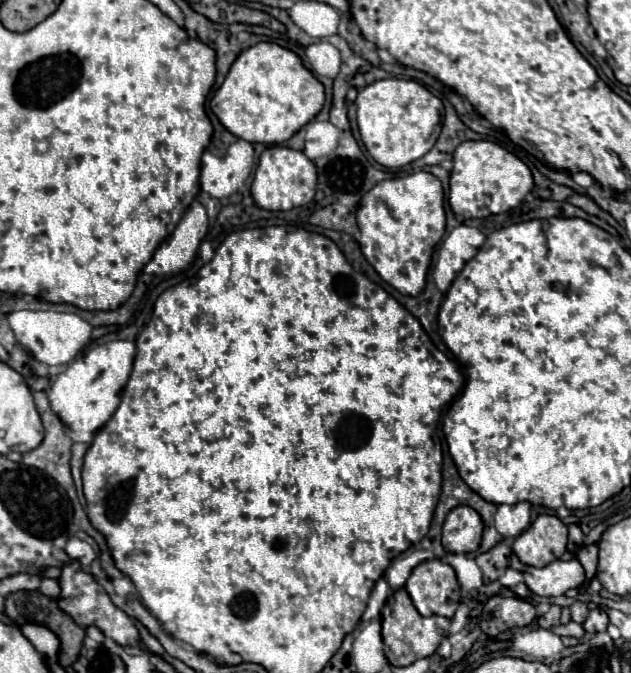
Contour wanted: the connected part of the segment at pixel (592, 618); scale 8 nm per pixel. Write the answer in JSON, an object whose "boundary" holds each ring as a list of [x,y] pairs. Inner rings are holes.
{"boundary":[[[592,609],[588,619],[584,621],[584,631],[586,633],[596,633],[596,631],[606,631],[608,627],[608,615],[604,609]]]}

